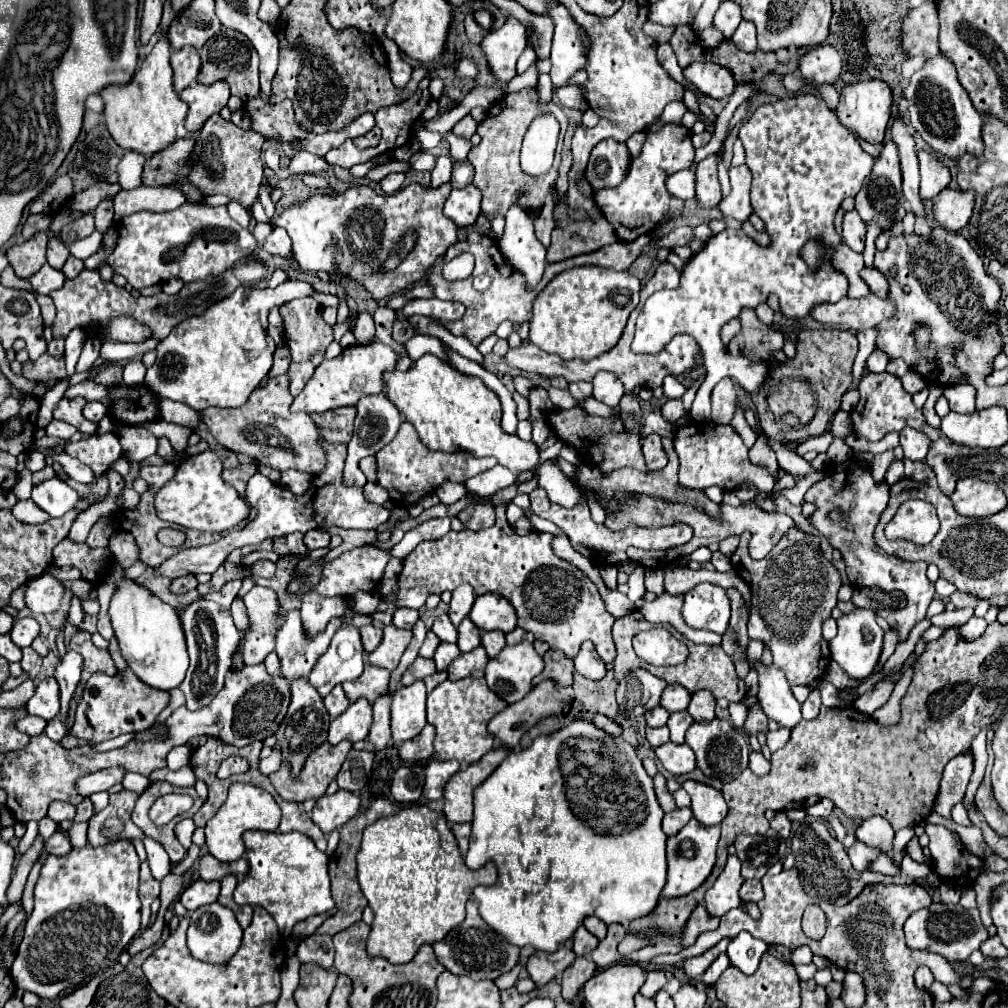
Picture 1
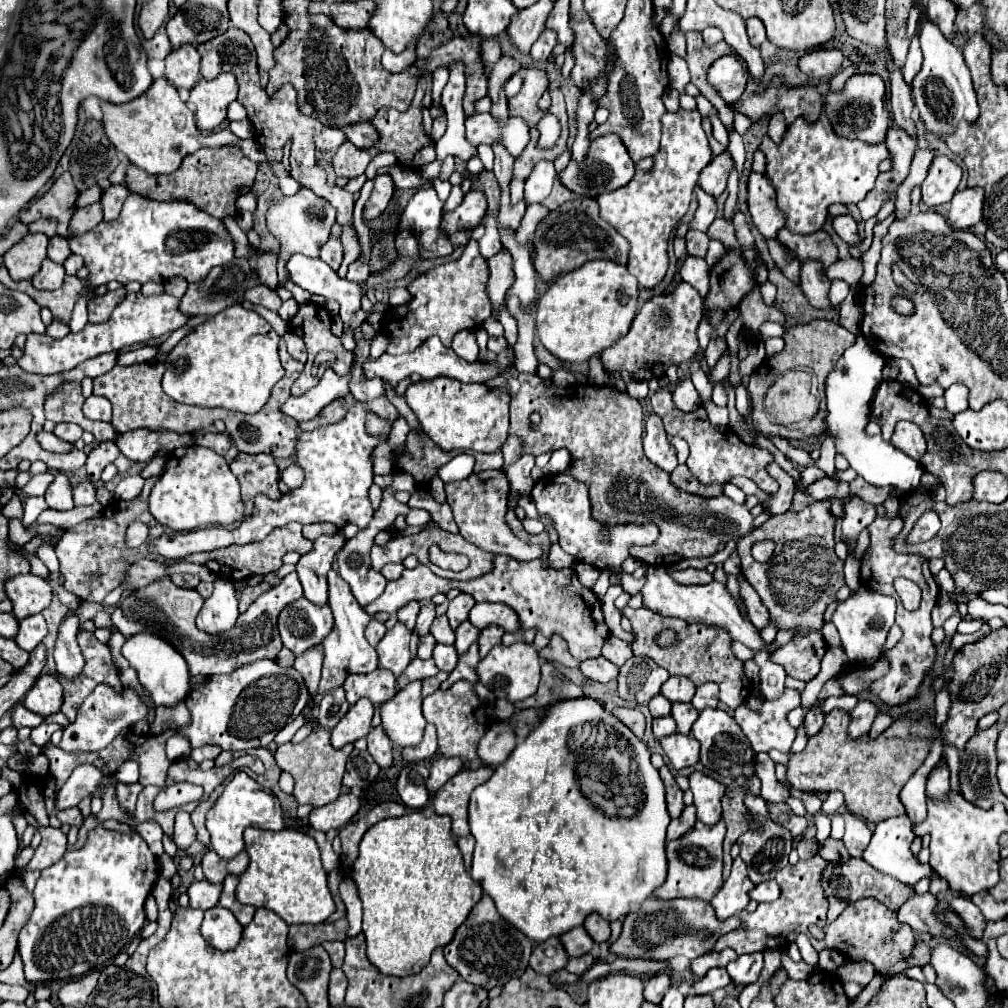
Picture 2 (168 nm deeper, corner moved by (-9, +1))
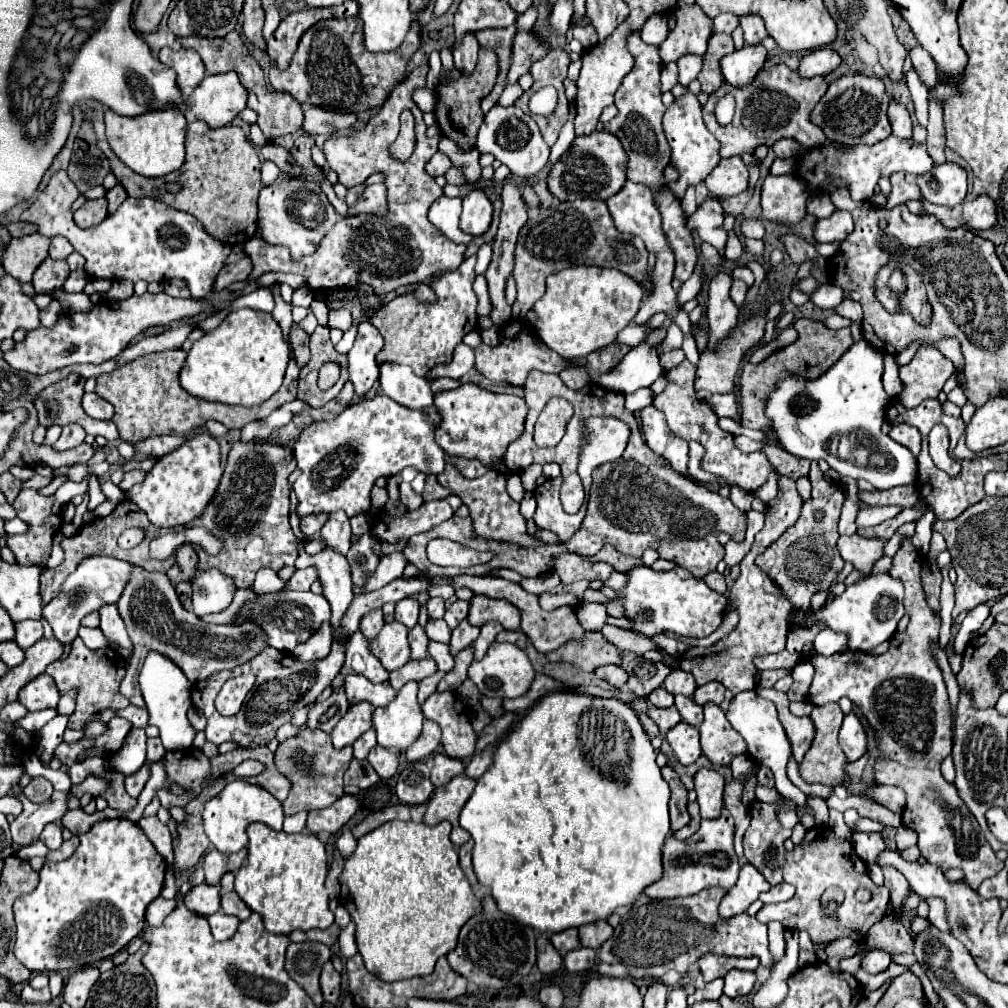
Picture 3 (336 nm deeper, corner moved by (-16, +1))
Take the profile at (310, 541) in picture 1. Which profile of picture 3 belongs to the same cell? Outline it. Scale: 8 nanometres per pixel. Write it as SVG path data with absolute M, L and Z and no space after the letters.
M308 514L304 518L300 518L300 530L306 534L306 536L312 536L316 532L320 532L320 528L324 526L328 514Z

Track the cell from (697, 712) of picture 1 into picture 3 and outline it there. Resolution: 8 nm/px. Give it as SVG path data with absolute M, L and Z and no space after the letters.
M708 682L708 684L702 684L702 686L696 688L696 692L694 692L694 702L700 704L700 706L704 706L706 702L722 704L724 692L726 692L726 688L724 688L720 682Z

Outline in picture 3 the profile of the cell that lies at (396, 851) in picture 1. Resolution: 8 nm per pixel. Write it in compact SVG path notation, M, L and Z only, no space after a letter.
M392 820L358 838L356 850L344 860L344 870L338 876L342 886L342 906L356 924L354 938L358 954L364 958L364 966L384 982L432 974L436 960L456 948L460 928L468 918L482 910L480 900L474 896L458 864L458 852L448 836L450 822L426 826L424 822Z

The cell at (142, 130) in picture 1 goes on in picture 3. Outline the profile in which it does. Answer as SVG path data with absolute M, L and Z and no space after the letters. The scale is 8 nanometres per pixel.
M166 108L138 118L126 118L112 110L106 110L104 120L106 120L106 138L112 152L136 174L146 178L166 176L184 164L186 116L180 108Z

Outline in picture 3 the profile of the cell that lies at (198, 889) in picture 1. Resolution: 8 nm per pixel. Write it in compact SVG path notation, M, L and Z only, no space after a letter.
M198 884L184 896L184 906L200 916L210 916L220 910L220 886Z

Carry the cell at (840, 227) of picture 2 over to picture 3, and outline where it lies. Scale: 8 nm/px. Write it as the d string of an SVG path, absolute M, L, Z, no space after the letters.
M836 210L832 216L816 220L814 240L816 242L842 242L854 230L854 220L850 212Z

